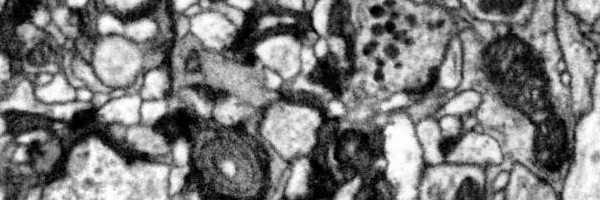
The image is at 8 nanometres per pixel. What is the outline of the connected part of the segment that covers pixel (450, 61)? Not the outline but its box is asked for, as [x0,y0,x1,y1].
[437,33,463,91]

